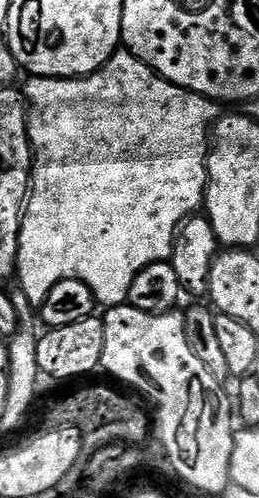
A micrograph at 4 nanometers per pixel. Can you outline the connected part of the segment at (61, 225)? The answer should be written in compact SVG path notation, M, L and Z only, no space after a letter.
M116 51L88 77L31 77L28 82L25 104L33 154L33 189L43 194L39 201L35 195L27 198L18 288L29 297L29 303L38 307L49 299L49 291L57 283L77 279L97 290L100 306L126 305L135 276L153 263L170 261L183 222L204 208L207 150L213 126L221 116L220 102L169 83L126 51Z

